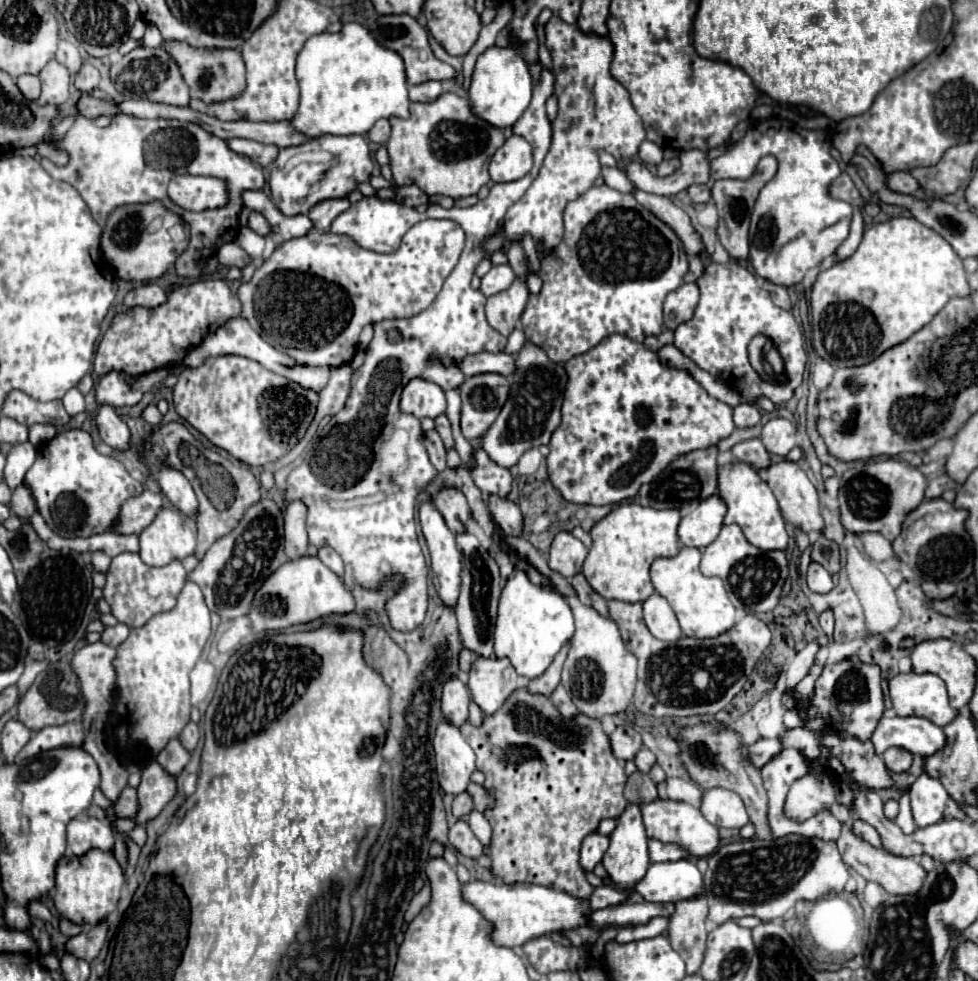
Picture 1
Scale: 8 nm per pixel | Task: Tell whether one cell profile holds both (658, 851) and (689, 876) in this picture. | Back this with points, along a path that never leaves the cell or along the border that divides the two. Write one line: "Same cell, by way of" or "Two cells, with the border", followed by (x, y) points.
Two cells, with the border (651, 863), (680, 861), (681, 859), (688, 859), (691, 857)

